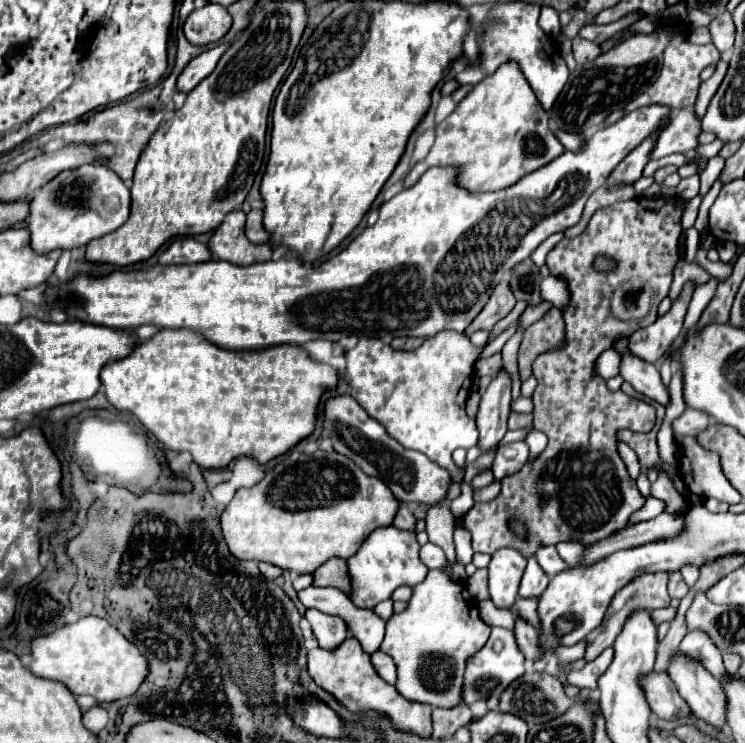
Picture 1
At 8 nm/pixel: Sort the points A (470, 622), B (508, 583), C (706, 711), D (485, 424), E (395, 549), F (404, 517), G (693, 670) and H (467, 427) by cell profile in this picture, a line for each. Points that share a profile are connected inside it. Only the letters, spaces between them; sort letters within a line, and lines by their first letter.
A
B
C G
D
E
F
H

